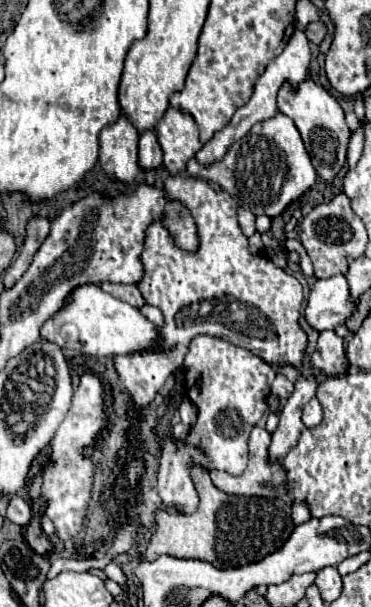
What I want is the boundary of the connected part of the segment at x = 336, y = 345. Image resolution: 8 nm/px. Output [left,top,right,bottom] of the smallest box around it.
[312,331,346,375]

